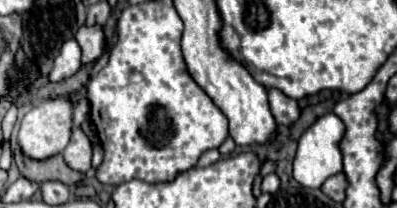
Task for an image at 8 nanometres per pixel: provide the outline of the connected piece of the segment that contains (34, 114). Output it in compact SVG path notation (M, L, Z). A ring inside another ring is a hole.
M54 98L54 100L42 100L38 106L34 106L20 124L18 132L18 144L24 156L32 160L46 160L50 156L60 154L66 144L70 142L70 128L72 128L72 104L68 98Z

